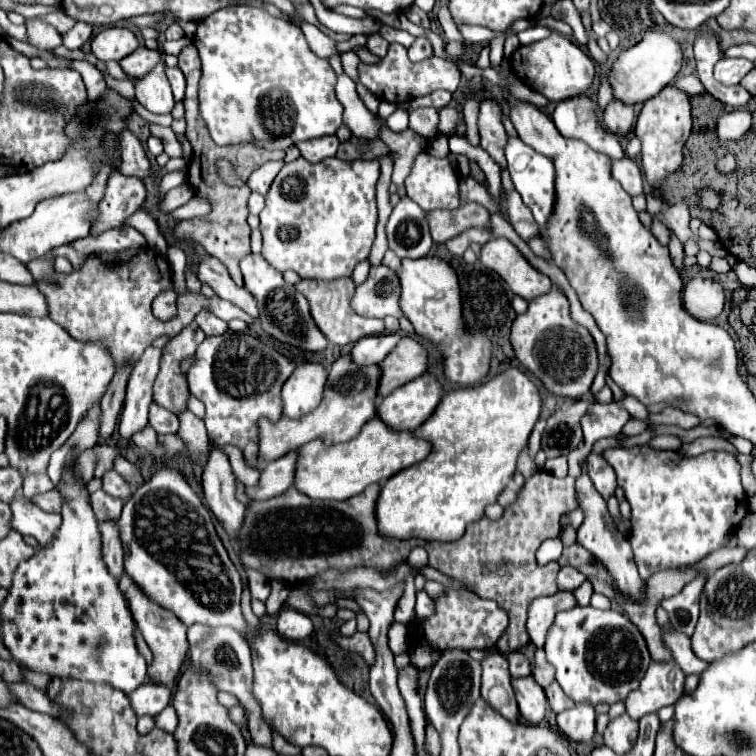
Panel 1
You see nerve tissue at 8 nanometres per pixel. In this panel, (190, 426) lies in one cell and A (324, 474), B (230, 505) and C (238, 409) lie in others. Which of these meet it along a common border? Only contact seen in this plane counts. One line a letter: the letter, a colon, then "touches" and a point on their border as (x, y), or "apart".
A: apart
B: touches (207, 456)
C: touches (206, 429)

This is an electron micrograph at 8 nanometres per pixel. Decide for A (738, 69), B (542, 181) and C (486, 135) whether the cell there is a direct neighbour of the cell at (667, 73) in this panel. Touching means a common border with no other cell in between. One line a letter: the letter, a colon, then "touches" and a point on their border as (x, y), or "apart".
A: apart
B: apart
C: apart

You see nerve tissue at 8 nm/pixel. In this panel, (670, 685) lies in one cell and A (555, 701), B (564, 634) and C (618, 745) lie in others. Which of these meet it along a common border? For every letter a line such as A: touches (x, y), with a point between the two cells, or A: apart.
A: apart
B: touches (639, 683)
C: touches (630, 716)

